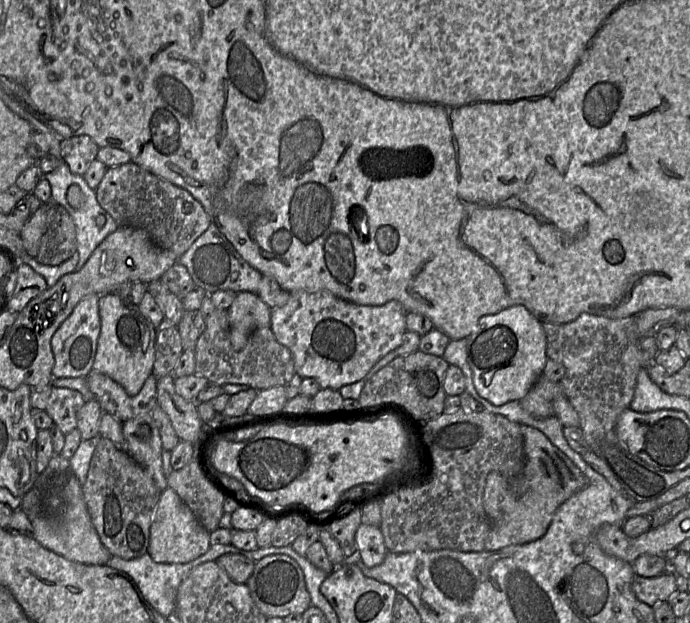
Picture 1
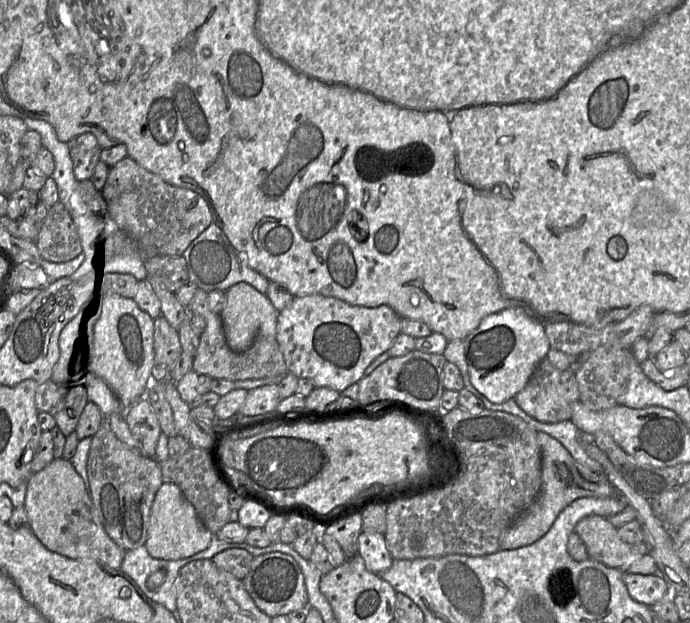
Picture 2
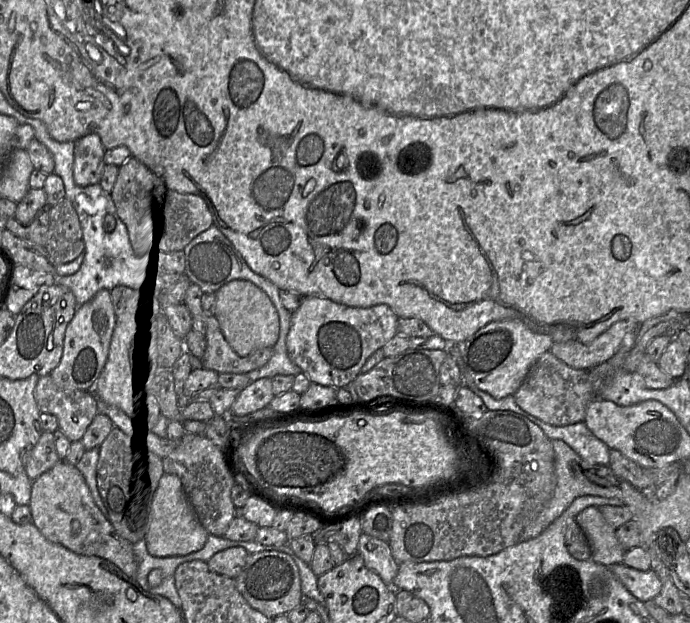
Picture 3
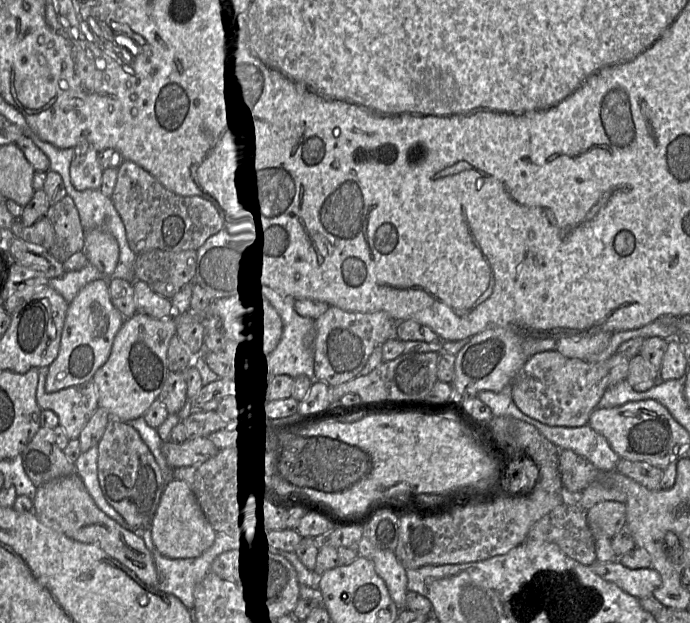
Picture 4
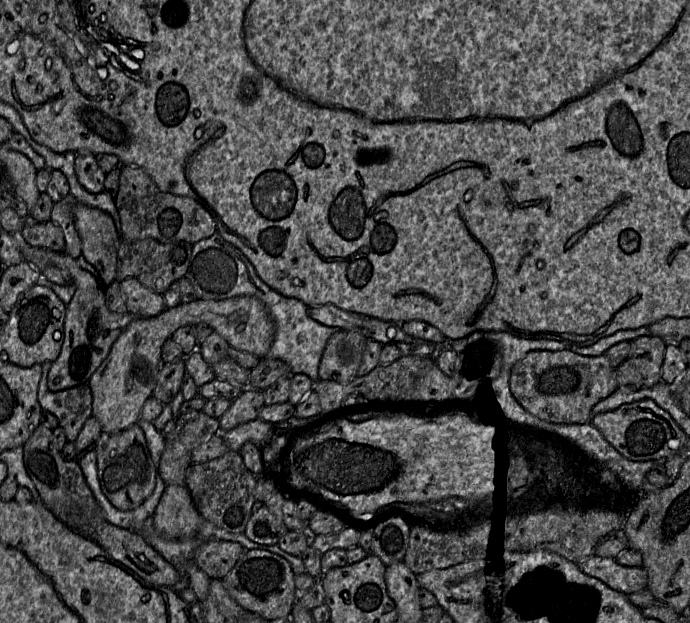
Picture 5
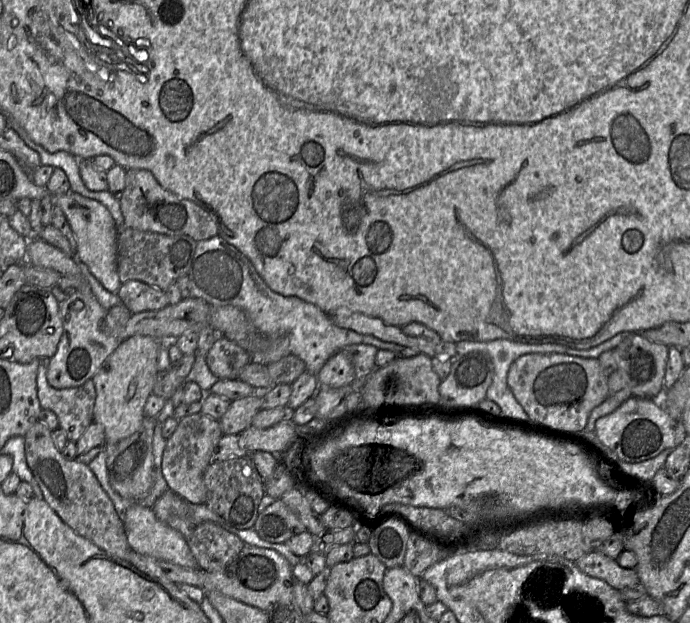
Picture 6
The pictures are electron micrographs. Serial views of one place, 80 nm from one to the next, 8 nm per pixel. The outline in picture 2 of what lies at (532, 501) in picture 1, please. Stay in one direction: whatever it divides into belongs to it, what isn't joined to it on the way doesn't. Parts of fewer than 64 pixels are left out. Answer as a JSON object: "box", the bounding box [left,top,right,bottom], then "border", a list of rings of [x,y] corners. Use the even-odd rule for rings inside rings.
{"box":[500,431,618,550],"border":[[[537,431],[541,450],[541,489],[536,500],[524,511],[500,538],[500,550],[513,550],[540,540],[558,515],[572,502],[583,497],[618,497],[615,487],[603,470],[590,469],[577,462],[555,438]]]}

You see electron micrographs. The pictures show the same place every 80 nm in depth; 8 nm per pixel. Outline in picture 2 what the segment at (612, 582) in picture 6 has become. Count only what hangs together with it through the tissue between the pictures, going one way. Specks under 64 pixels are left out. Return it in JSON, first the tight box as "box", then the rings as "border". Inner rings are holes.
{"box":[623,572,672,607],"border":[[[624,572],[623,580],[630,596],[649,607],[672,593],[667,581],[658,573],[642,575]]]}

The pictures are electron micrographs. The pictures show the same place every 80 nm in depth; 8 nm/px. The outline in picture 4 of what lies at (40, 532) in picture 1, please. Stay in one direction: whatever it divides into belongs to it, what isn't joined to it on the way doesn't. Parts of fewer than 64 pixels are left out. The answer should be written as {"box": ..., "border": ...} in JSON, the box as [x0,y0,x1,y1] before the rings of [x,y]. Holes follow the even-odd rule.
{"box":[33,475,158,586],"border":[[[77,475],[58,478],[37,487],[33,499],[33,512],[46,526],[67,537],[85,544],[97,545],[110,557],[116,559],[148,586],[155,586],[158,574],[151,552],[138,531],[121,527],[110,519],[94,503],[81,478]]]}

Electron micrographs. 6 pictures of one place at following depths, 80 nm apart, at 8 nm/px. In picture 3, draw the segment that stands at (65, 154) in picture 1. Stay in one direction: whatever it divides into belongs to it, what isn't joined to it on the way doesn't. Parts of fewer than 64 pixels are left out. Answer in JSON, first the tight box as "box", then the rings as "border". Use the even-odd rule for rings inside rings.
{"box":[73,134,105,186],"border":[[[88,134],[75,141],[73,177],[78,186],[98,184],[105,167],[104,146],[97,134]]]}

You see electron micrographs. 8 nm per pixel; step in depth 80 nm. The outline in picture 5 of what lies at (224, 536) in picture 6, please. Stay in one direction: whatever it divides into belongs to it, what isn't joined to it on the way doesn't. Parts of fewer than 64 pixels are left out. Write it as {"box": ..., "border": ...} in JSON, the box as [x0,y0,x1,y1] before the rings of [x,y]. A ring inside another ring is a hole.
{"box":[194,540,246,579],"border":[[[207,540],[194,553],[194,561],[211,579],[222,579],[246,549],[238,542]]]}

